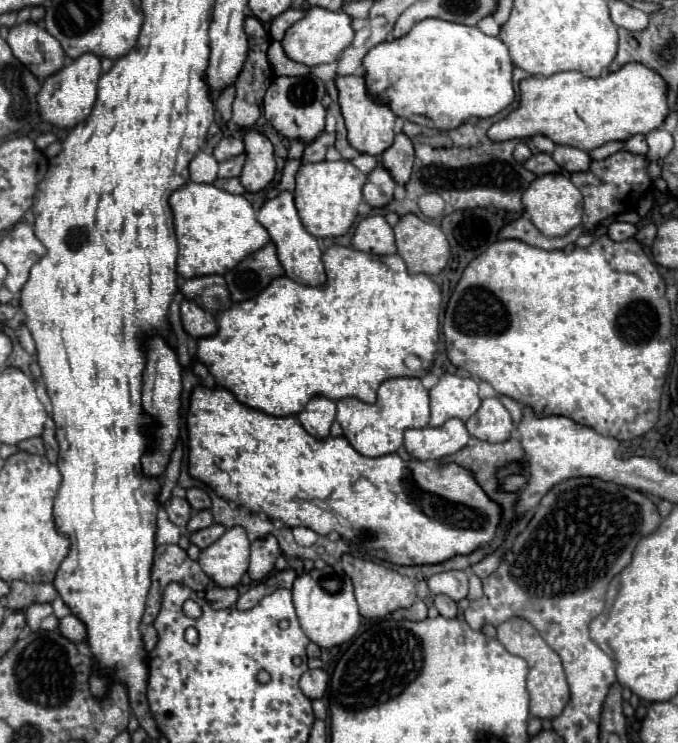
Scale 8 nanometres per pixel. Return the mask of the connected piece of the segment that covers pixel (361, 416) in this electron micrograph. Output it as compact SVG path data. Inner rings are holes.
M389 378L379 386L377 402L365 404L357 398L337 400L337 422L349 444L363 456L385 456L399 450L403 432L429 424L429 392L419 378Z

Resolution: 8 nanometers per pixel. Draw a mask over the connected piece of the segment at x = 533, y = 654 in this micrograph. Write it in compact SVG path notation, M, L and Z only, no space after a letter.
M511 618L497 626L497 640L511 652L527 660L529 664L529 676L527 676L527 690L531 696L529 712L531 716L543 720L543 718L555 718L563 712L565 704L569 702L569 686L565 680L565 672L561 666L559 656L545 644L545 640L539 636L539 632L525 622L523 618Z

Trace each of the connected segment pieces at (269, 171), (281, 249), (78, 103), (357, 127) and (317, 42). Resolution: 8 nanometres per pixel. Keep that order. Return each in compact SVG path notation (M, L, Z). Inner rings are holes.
M247 130L247 134L243 136L243 142L245 142L247 160L239 180L247 192L259 192L276 175L277 163L273 154L273 144L265 134L257 130Z
M283 190L279 196L275 196L273 200L265 202L261 206L259 214L257 214L257 220L267 228L271 240L275 242L277 256L281 258L281 264L283 264L283 268L285 268L285 272L287 272L287 276L291 280L295 280L299 284L305 284L305 286L323 286L325 284L325 270L323 270L323 262L321 262L319 242L301 224L301 218L297 214L297 208L295 208L291 192Z
M83 54L83 56L75 58L69 66L51 74L43 82L41 94L37 96L43 120L47 120L59 128L73 128L75 124L83 122L91 114L91 108L95 104L99 76L101 76L101 62L99 62L99 56L95 56L95 54Z
M339 76L335 78L335 86L339 90L339 106L345 118L345 128L347 128L347 140L349 144L371 156L383 154L395 138L395 114L389 110L385 104L377 104L367 92L365 92L365 78L363 76Z
M311 6L305 12L305 16L287 30L281 44L285 48L285 54L291 60L301 62L305 66L317 66L317 64L335 62L337 54L341 54L341 50L345 50L353 42L353 36L355 36L355 30L351 26L351 18L343 10L331 12L321 6Z

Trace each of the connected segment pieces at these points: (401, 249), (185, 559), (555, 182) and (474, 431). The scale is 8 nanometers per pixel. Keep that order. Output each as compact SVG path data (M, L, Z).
M407 214L395 226L395 238L397 238L397 252L405 260L409 274L421 272L421 274L433 276L445 268L445 264L449 260L449 242L439 226L425 222L421 218L417 218L415 214Z
M163 544L155 550L153 572L151 572L151 590L147 596L147 608L143 622L151 622L151 602L159 602L167 584L179 582L189 586L191 590L199 592L205 590L209 584L209 576L201 570L201 566L187 556L183 548L177 544Z
M543 174L535 178L523 194L523 206L531 222L545 234L545 236L565 236L575 226L581 224L583 216L583 196L577 186L565 178L563 174Z
M485 398L481 410L469 418L469 434L485 442L505 442L511 438L513 420L499 398Z

